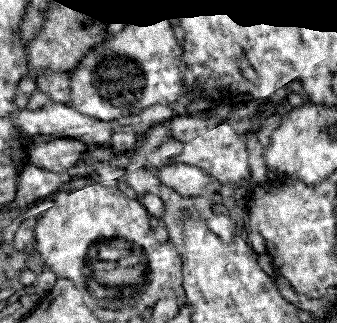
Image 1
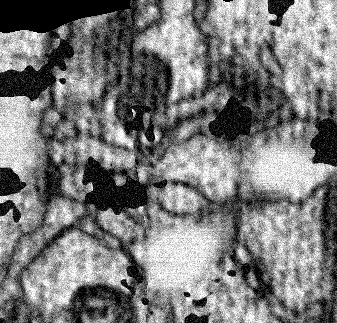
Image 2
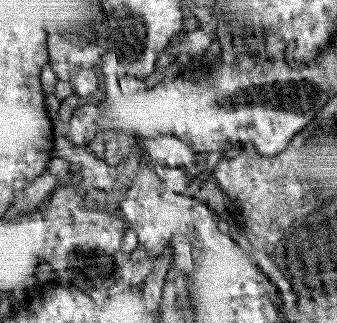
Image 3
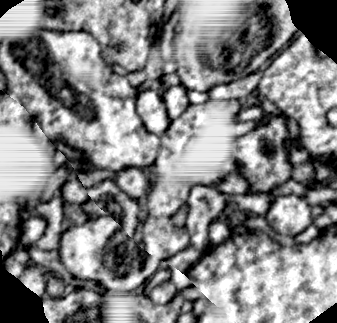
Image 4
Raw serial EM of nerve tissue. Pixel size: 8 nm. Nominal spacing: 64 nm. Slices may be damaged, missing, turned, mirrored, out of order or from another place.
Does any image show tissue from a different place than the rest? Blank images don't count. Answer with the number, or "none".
none

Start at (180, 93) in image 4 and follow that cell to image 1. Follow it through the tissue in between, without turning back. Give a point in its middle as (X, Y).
(224, 226)

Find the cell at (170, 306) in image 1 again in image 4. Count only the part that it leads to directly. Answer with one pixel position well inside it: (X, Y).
(236, 88)

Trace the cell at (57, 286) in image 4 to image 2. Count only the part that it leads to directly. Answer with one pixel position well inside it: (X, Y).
(151, 13)

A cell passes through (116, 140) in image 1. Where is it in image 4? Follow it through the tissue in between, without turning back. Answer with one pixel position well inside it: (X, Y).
(133, 180)

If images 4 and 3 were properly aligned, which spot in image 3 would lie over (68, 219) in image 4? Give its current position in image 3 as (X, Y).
(186, 17)

